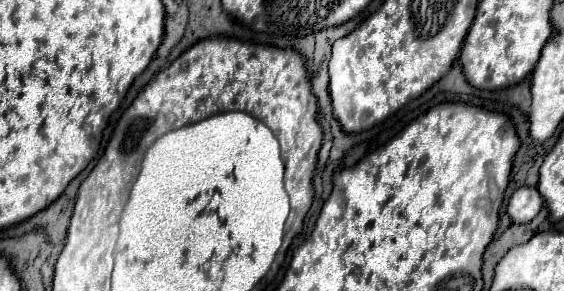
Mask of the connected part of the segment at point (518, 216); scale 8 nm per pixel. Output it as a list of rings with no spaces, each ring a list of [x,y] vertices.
[[[522,186],[518,188],[510,202],[508,202],[508,216],[512,218],[512,222],[516,224],[528,224],[542,208],[542,196],[536,188],[528,188],[528,186]]]

